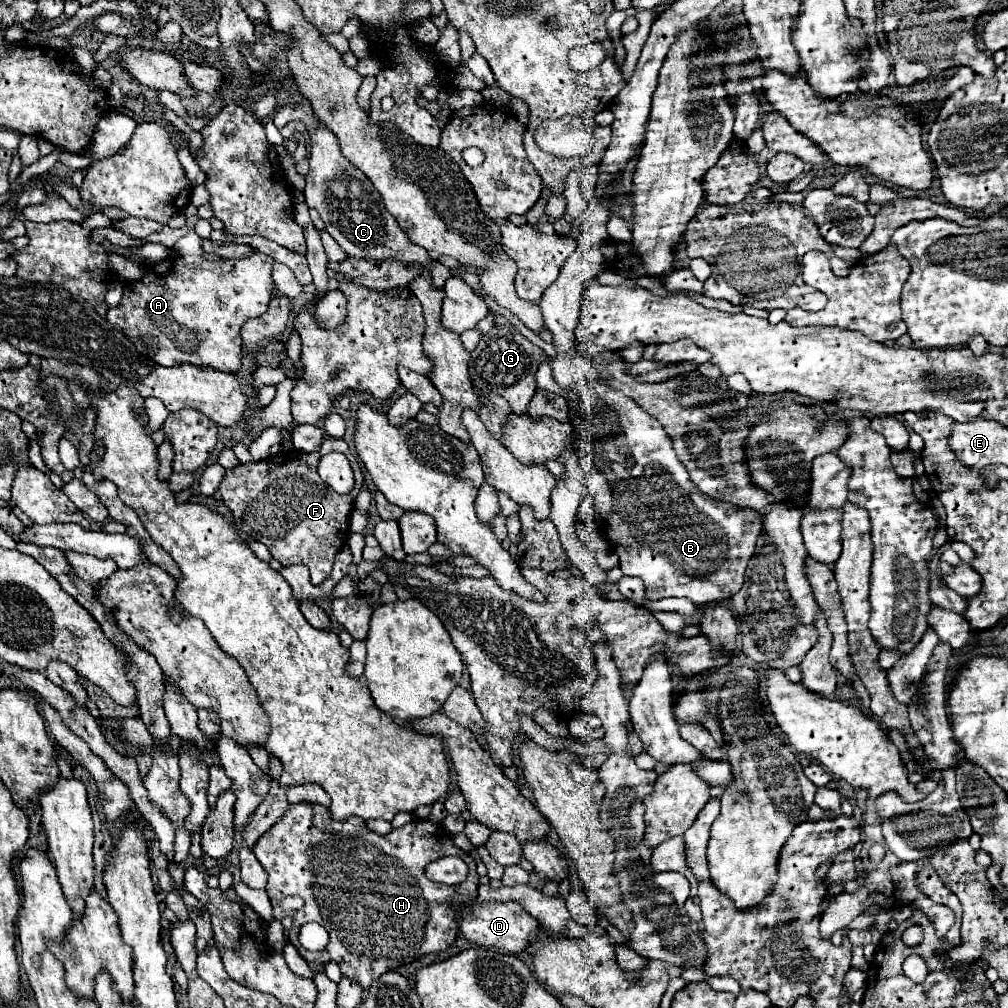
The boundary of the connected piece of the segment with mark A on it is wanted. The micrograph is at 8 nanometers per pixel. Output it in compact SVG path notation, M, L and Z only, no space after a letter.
M261 252L243 260L207 262L199 256L163 260L153 272L145 272L143 280L125 286L121 304L109 310L107 320L161 366L187 362L197 368L237 372L243 322L265 314L271 300L271 266L273 258Z

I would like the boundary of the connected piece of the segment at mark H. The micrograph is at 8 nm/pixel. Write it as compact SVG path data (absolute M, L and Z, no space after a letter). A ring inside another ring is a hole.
M291 804L285 812L281 822L273 824L267 830L257 846L255 856L269 874L269 882L265 886L269 900L273 904L273 916L277 920L291 916L293 926L289 930L289 942L299 950L299 954L307 962L327 964L337 962L341 974L349 980L355 980L361 988L369 988L373 980L381 974L397 970L403 964L419 960L427 954L437 954L447 950L459 932L455 908L449 908L451 902L457 906L465 906L471 902L471 896L477 898L479 874L475 872L475 860L467 856L463 850L455 848L449 834L443 830L441 824L433 824L431 820L411 820L405 826L391 830L387 836L379 836L365 828L361 818L347 818L345 822L337 822L329 818L329 810L321 804ZM443 856L459 856L465 860L469 868L469 876L459 886L445 886L427 880L423 874L425 866L431 860ZM285 896L301 896L305 906L295 912L285 912L279 904ZM307 922L317 922L327 926L329 930L329 944L321 952L307 952L299 944L299 928Z

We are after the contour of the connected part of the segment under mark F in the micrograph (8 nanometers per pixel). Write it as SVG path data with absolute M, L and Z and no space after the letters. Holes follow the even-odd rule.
M329 436L319 452L307 454L299 450L283 450L267 460L239 464L231 470L225 470L219 492L223 502L233 512L237 530L265 544L269 554L279 560L281 566L305 564L311 570L311 582L321 584L331 574L335 554L345 546L351 534L349 516L361 484L363 472L357 458L349 452L347 442ZM327 452L343 452L353 466L355 490L351 490L347 496L331 490L317 474L317 464Z

